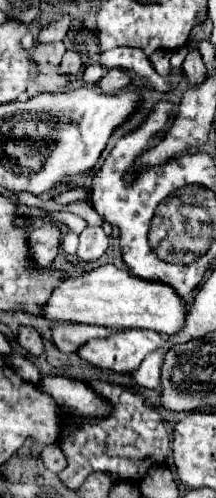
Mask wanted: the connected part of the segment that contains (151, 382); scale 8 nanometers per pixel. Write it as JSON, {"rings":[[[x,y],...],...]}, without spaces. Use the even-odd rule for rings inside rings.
{"rings":[[[158,348],[156,352],[148,354],[140,368],[136,370],[134,378],[138,380],[140,386],[144,388],[158,388],[160,386],[160,370],[162,370],[162,360],[164,360],[164,350]]]}

